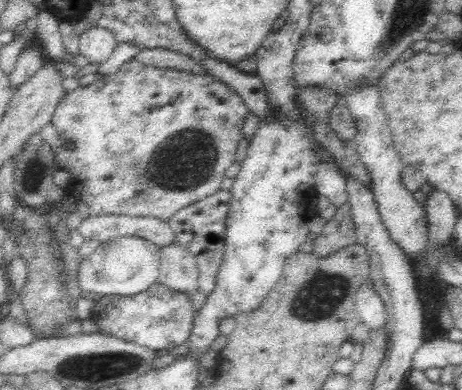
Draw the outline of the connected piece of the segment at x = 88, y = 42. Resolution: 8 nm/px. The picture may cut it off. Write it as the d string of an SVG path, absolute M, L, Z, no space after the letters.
M99 24L84 31L76 42L79 44L79 54L84 55L90 63L103 63L111 55L118 44L112 31Z

